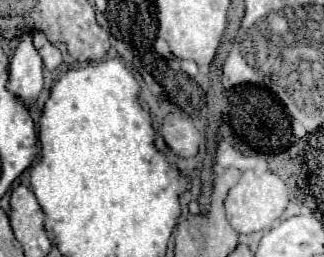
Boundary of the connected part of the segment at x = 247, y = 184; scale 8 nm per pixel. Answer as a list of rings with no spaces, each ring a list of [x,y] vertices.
[[[247,170],[241,174],[239,182],[229,190],[225,198],[225,212],[227,212],[229,224],[239,234],[253,234],[253,232],[269,230],[273,222],[281,218],[287,202],[289,202],[289,190],[277,174]]]

